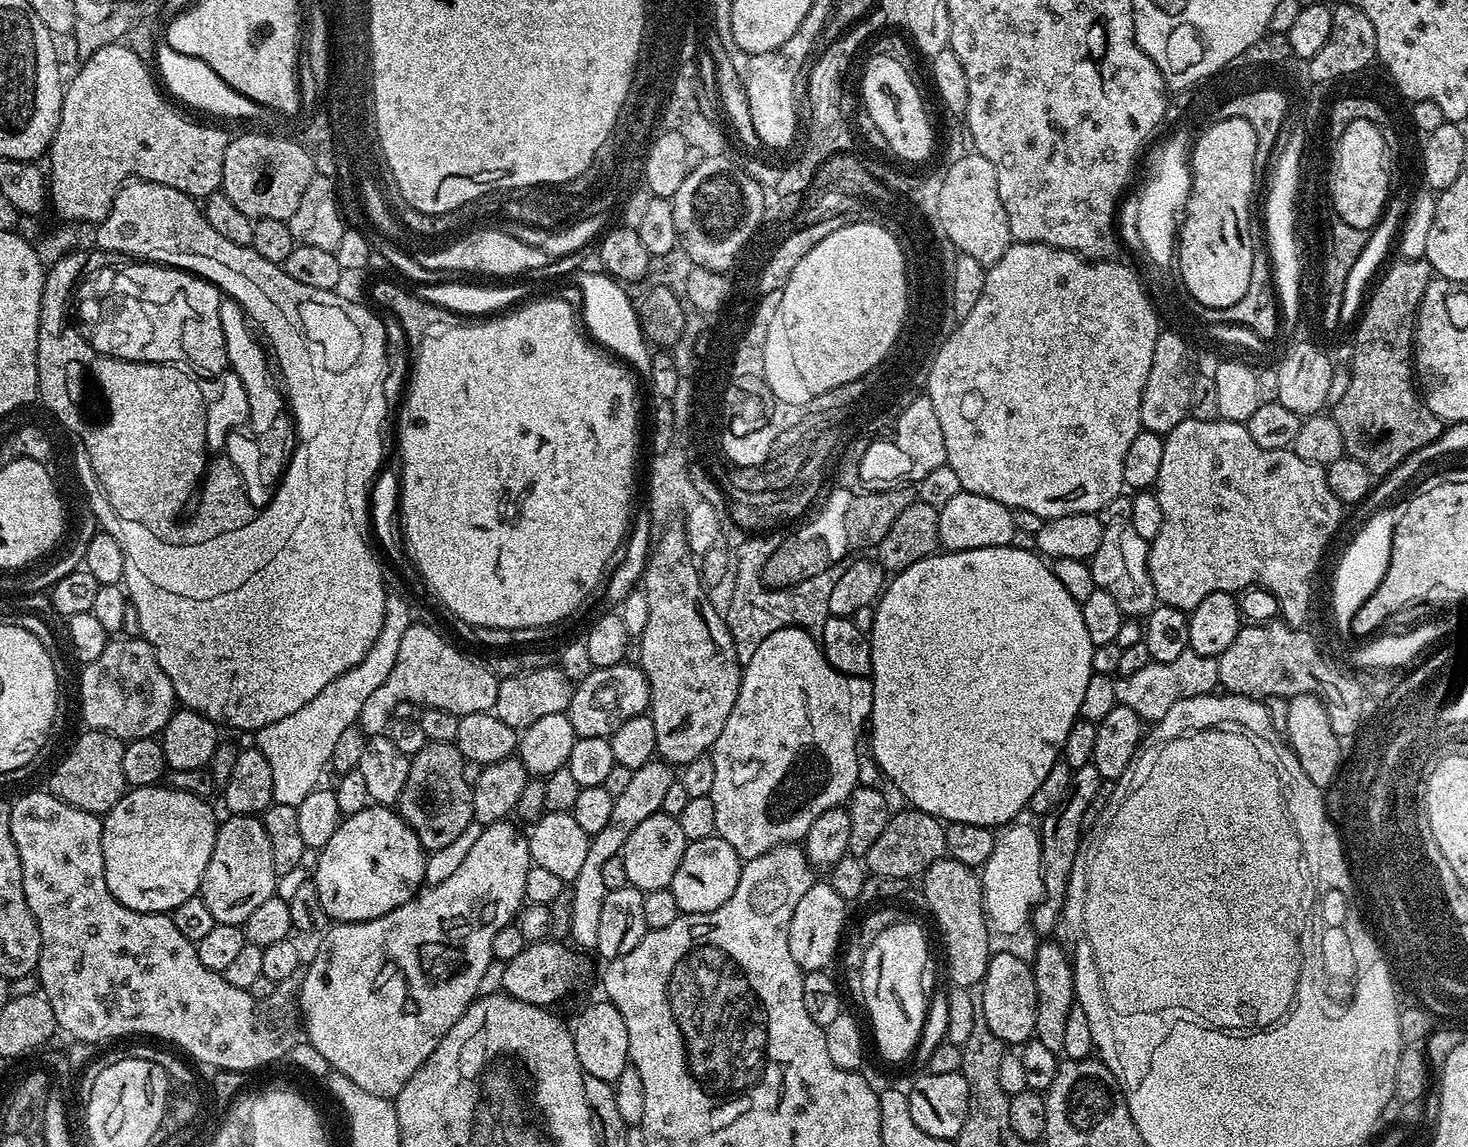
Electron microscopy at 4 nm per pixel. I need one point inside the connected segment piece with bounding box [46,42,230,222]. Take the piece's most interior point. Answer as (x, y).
(114, 126)

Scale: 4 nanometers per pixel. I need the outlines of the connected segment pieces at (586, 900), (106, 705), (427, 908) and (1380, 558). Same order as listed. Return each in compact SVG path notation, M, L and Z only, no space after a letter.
M653 758L648 763L643 764L641 768L635 769L627 790L614 798L614 814L610 818L610 822L606 822L606 826L602 830L598 830L596 836L591 837L586 854L586 863L582 866L580 873L576 875L576 879L570 888L570 896L572 892L572 936L584 948L595 949L598 944L599 922L602 918L604 897L609 893L608 887L602 882L602 866L606 866L606 862L610 862L610 858L623 853L624 843L630 838L630 834L634 834L634 826L646 822L646 818L650 818L663 809L666 802L666 792L670 790L670 786L674 783L674 772L672 776L671 771L673 772L673 769L659 758Z
M109 639L108 644L94 658L94 662L83 665L80 672L80 716L87 727L94 732L108 732L122 741L142 740L163 733L174 711L174 693L172 683L166 678L164 671L158 666L156 655L147 640Z
M497 822L485 827L484 833L470 846L470 854L458 866L458 870L441 882L433 884L427 890L421 891L415 898L406 901L402 906L390 910L385 916L380 916L376 920L358 920L355 922L336 922L323 933L320 945L316 948L316 953L312 956L312 961L307 961L302 972L300 981L300 994L298 997L298 1008L302 1013L302 1024L308 1027L306 1040L313 1044L320 1054L326 1058L326 1062L332 1070L340 1072L350 1082L354 1082L362 1090L366 1090L375 1096L385 1098L395 1098L410 1082L410 1078L422 1067L434 1054L434 1050L442 1042L442 1038L462 1018L465 1010L472 1005L472 1001L477 999L481 991L480 983L484 980L484 975L488 972L488 967L494 964L492 947L494 946L494 934L502 930L502 926L513 923L517 919L518 913L525 903L524 891L526 890L526 876L530 869L534 867L532 862L532 851L528 848L528 836L520 833L512 822Z
M1382 508L1370 514L1360 525L1360 532L1347 546L1338 562L1338 568L1332 576L1330 584L1336 588L1336 608L1338 614L1354 616L1361 608L1362 603L1377 589L1385 576L1386 566L1389 565L1392 553L1393 531L1396 528L1395 511Z

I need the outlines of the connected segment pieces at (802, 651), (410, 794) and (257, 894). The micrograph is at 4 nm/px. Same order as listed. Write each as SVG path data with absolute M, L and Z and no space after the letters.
M776 628L767 633L761 639L760 645L754 649L746 660L746 667L743 669L740 677L740 693L734 702L734 710L730 710L730 718L726 718L726 726L722 730L722 734L718 734L716 743L710 749L710 755L714 766L714 790L712 791L712 801L716 804L716 819L718 821L719 831L722 833L726 842L730 842L730 846L734 846L734 850L739 854L741 861L747 862L758 858L762 854L771 851L772 848L778 848L781 844L796 844L794 838L796 828L784 824L784 816L792 810L790 800L796 800L796 790L800 788L800 778L808 778L810 774L814 774L814 766L822 766L822 760L814 760L814 758L836 758L840 756L842 750L846 750L848 744L858 744L858 742L842 742L840 746L836 744L836 736L828 736L826 732L858 732L858 722L856 716L852 713L852 688L849 677L843 672L839 672L833 664L824 655L823 647L818 643L811 631L807 628Z
M429 742L426 746L422 746L422 750L418 750L416 756L411 757L408 765L408 778L406 780L406 786L404 787L403 794L400 795L398 801L398 811L403 816L410 827L416 831L416 836L420 840L420 844L429 852L437 852L442 850L444 846L450 846L456 838L458 838L466 830L466 826L470 826L474 823L474 802L472 801L472 784L470 783L470 776L464 773L464 767L466 767L466 761L462 753L457 750L455 743L447 744L446 742Z
M256 816L227 817L229 820L216 830L214 850L210 862L206 862L206 874L202 874L198 895L204 899L217 924L243 926L262 902L271 898L278 879L270 854L270 838L263 823Z

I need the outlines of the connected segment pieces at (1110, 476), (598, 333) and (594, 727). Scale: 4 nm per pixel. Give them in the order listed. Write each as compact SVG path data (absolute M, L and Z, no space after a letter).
M1014 242L1000 260L987 269L984 277L984 293L982 298L978 298L976 303L971 305L968 317L961 319L957 326L954 338L941 352L940 359L935 359L936 369L930 372L926 383L926 395L932 400L932 405L938 410L938 420L942 422L942 432L946 438L946 448L948 450L947 463L950 467L961 475L961 483L967 491L974 494L982 494L986 498L994 498L996 502L1002 502L1008 508L1038 514L1043 516L1045 521L1056 520L1059 516L1069 516L1070 514L1082 514L1083 512L1099 513L1107 509L1108 503L1116 496L1125 491L1126 485L1123 478L1123 466L1126 462L1126 450L1130 450L1130 442L1140 431L1140 409L1144 407L1144 387L1148 381L1148 375L1154 362L1154 350L1156 348L1156 339L1160 333L1156 331L1156 320L1153 319L1154 313L1158 311L1157 305L1152 305L1150 297L1144 293L1145 285L1140 285L1140 276L1128 264L1119 264L1119 259L1109 258L1107 260L1088 259L1080 255L1079 252L1072 252L1069 248L1055 248L1049 244L1026 244L1023 242Z
M600 270L580 272L574 282L582 290L582 322L587 333L601 347L610 348L608 350L625 363L634 364L644 372L649 371L653 365L654 356L648 350L650 346L646 332L644 336L638 314L623 290L625 287L618 280Z
M630 662L618 666L593 669L586 679L579 681L572 693L567 715L577 737L611 737L623 722L643 715L651 705L648 679L643 669Z

